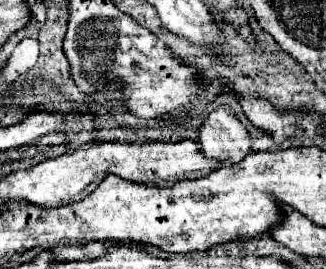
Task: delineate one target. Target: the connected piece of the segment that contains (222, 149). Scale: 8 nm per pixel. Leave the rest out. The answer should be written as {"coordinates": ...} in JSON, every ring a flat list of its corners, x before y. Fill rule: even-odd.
{"coordinates":[[228,106,214,110,200,128,200,146,206,158,218,162,240,162,252,152,246,128]]}

